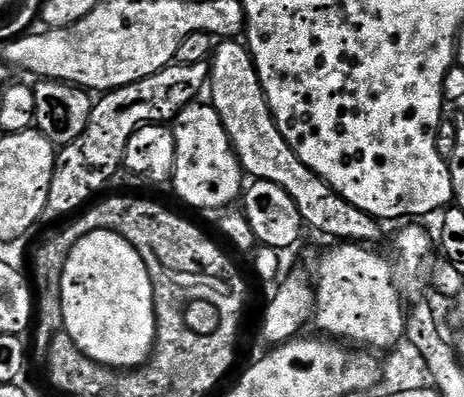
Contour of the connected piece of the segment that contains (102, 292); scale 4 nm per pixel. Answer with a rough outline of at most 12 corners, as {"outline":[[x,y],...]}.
{"outline":[[119,234],[70,250],[64,332],[105,368],[146,364],[153,283]]}

